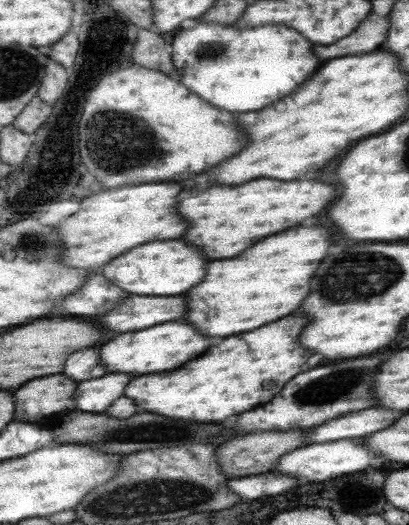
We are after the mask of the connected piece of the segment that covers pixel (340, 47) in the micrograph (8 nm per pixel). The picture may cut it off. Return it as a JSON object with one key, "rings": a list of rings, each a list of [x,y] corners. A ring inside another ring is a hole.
{"rings":[[[388,16],[366,18],[366,22],[362,22],[362,26],[354,30],[354,34],[342,38],[342,42],[334,42],[330,46],[316,44],[314,54],[318,54],[318,58],[322,60],[368,54],[386,40],[386,30],[388,30]]]}

